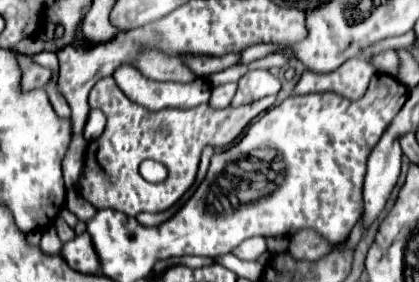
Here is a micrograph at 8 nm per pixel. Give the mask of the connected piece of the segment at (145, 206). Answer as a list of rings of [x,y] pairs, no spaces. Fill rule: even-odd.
[[[102,78],[90,92],[90,108],[100,108],[106,118],[106,130],[98,140],[92,142],[94,148],[86,150],[86,164],[80,176],[82,196],[100,208],[120,210],[128,216],[140,212],[160,212],[178,202],[178,198],[194,184],[196,170],[200,162],[202,148],[206,144],[214,148],[228,148],[248,126],[248,122],[260,112],[268,110],[274,102],[270,98],[256,100],[248,106],[222,108],[214,110],[206,104],[188,110],[160,110],[150,112],[140,104],[134,104],[124,92],[116,86],[114,78]],[[142,160],[156,160],[168,168],[168,178],[160,184],[146,182],[138,166]]]

